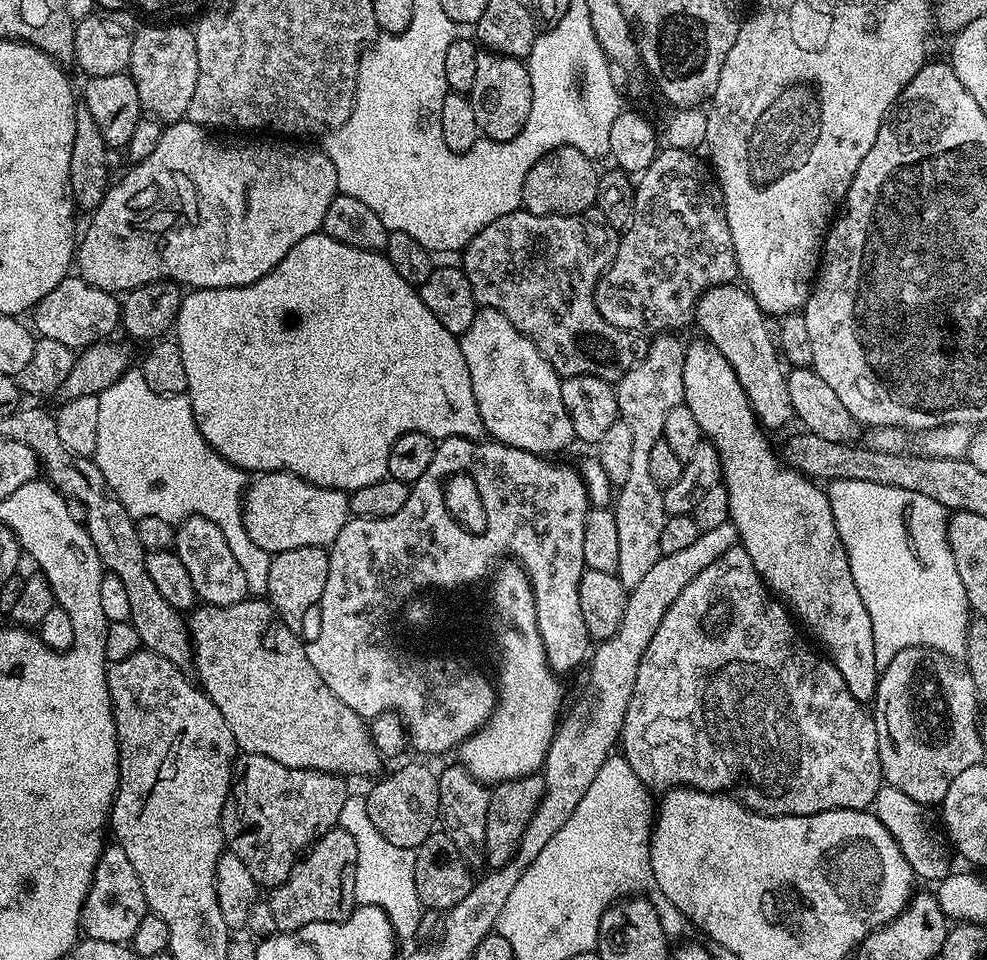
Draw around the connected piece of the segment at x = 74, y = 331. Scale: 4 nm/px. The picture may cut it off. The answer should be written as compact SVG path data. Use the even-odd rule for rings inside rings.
M69 274L32 309L30 324L45 340L62 342L62 346L73 350L83 350L91 344L107 341L111 337L108 335L121 327L120 305L121 301L113 293L96 288L79 274Z

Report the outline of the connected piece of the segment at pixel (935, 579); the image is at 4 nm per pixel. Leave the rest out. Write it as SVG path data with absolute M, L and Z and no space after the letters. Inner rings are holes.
M833 480L827 494L848 555L850 574L870 614L877 669L883 670L898 650L907 648L933 648L953 658L963 657L967 650L970 609L948 541L949 509L934 502L934 498L926 498L926 494L884 486L882 482Z

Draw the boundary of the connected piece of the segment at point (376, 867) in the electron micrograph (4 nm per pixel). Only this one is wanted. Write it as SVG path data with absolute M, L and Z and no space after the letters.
M349 794L342 802L342 814L338 825L358 846L358 862L354 874L354 898L357 905L378 906L390 918L392 928L401 941L417 938L420 931L422 905L418 890L414 886L415 851L411 848L394 846L378 834L374 822L370 822L370 813L366 810L366 795Z

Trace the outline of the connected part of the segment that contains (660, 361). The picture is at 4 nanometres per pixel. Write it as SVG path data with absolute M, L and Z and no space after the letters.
M676 334L653 335L652 345L645 352L643 349L632 369L614 384L619 419L630 426L630 471L626 482L619 485L613 509L618 529L618 566L615 572L629 590L660 557L661 530L668 517L663 491L650 474L650 449L654 442L662 439L670 410L684 403L682 370L686 344L678 337Z

